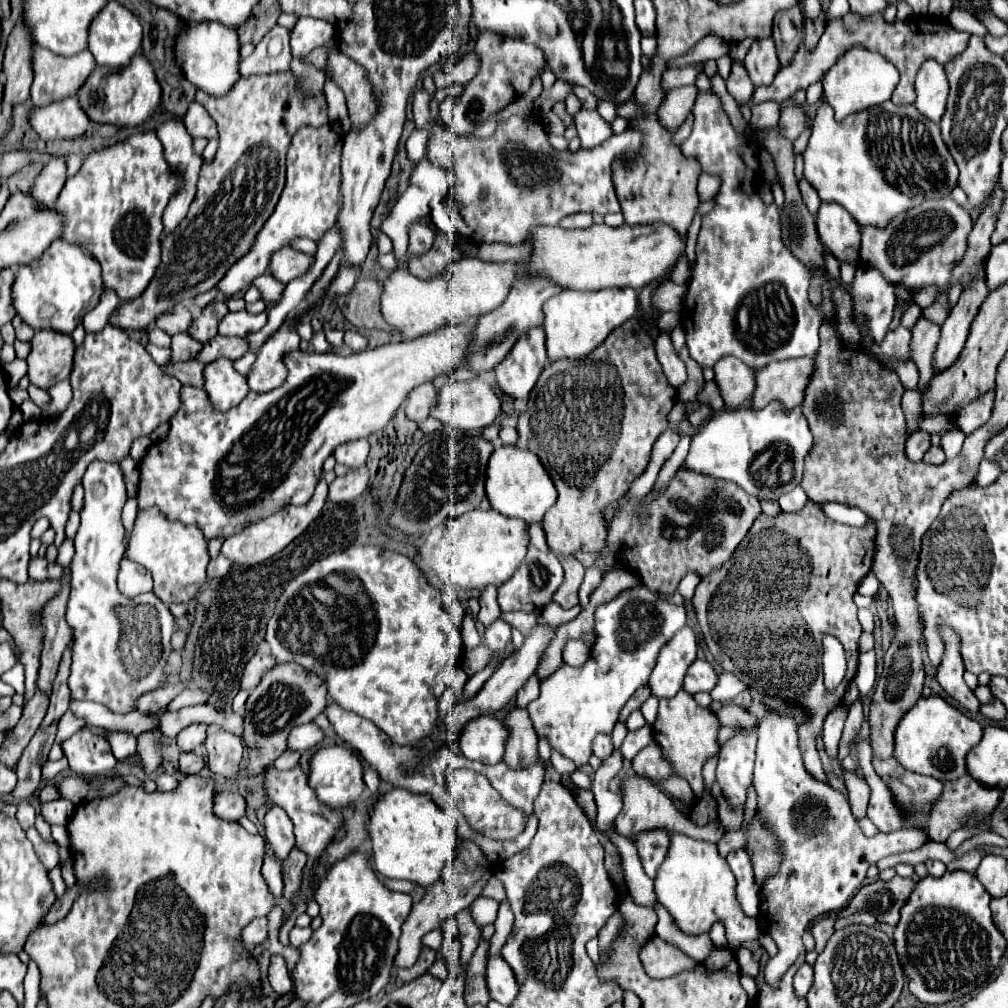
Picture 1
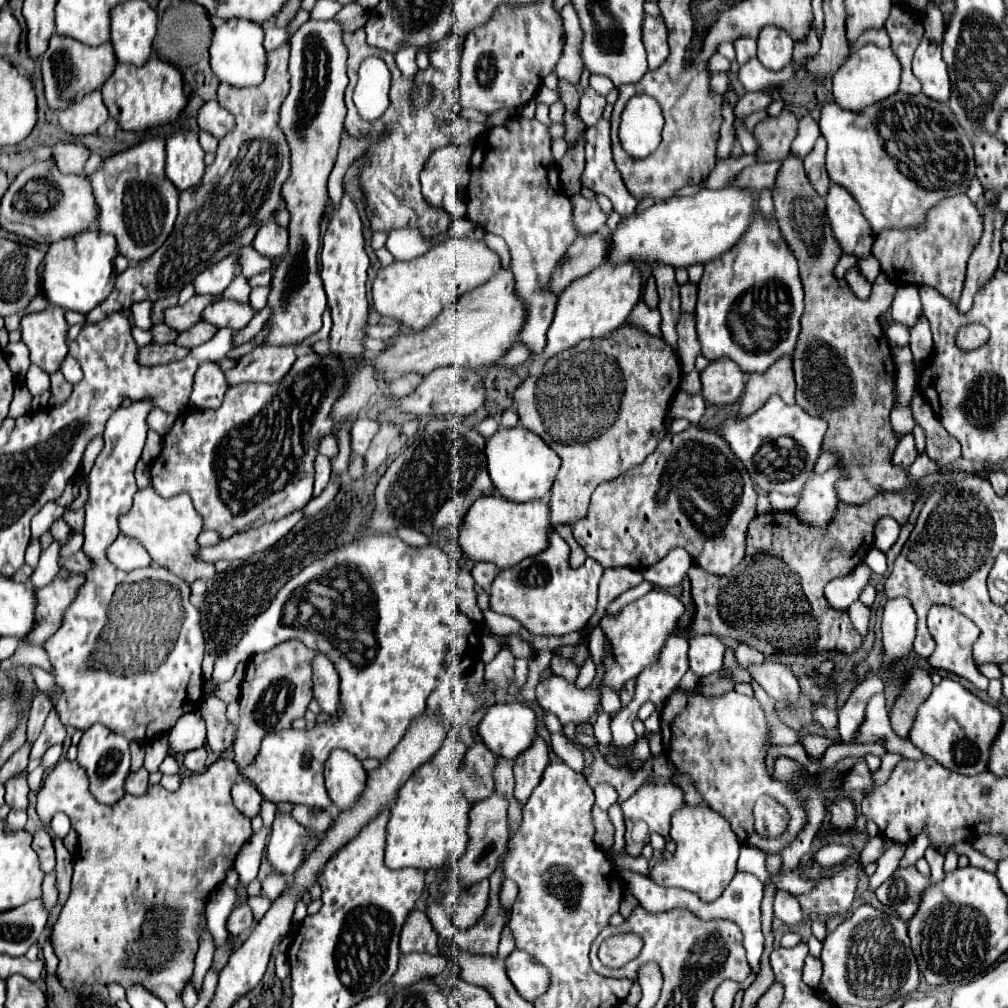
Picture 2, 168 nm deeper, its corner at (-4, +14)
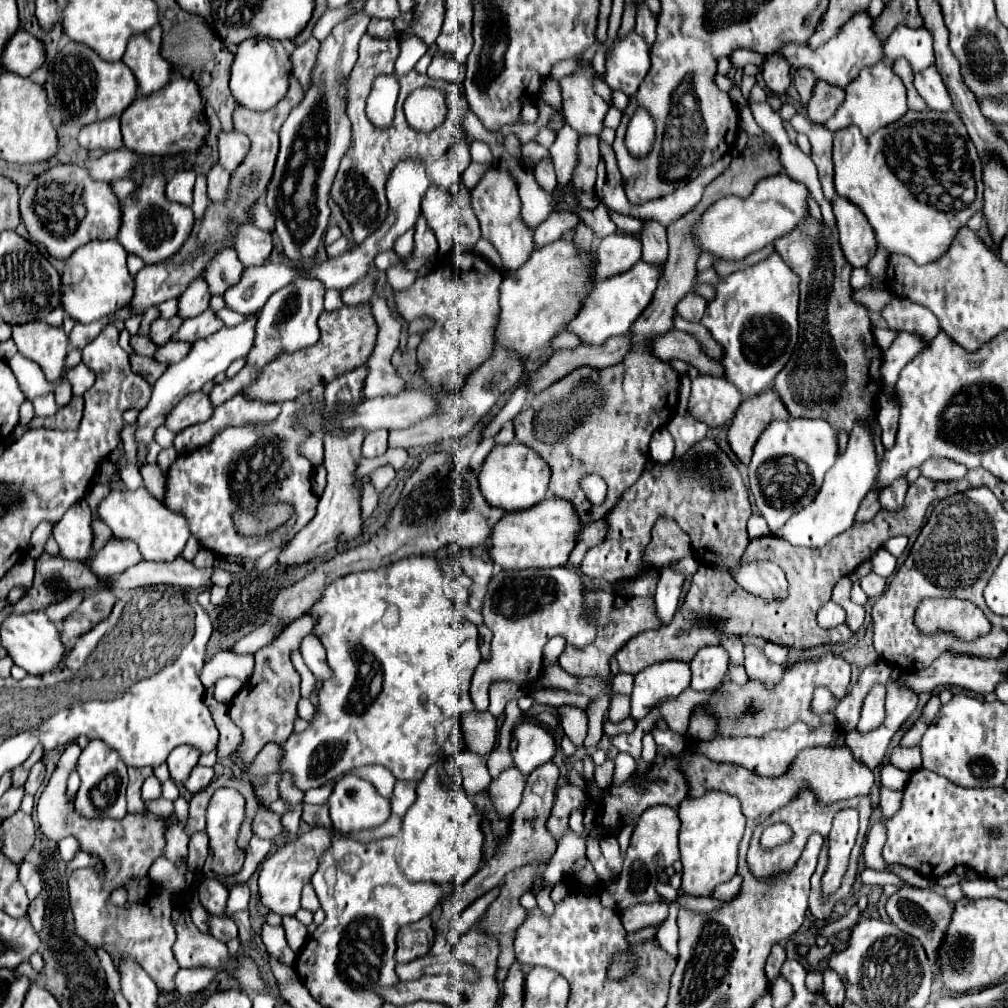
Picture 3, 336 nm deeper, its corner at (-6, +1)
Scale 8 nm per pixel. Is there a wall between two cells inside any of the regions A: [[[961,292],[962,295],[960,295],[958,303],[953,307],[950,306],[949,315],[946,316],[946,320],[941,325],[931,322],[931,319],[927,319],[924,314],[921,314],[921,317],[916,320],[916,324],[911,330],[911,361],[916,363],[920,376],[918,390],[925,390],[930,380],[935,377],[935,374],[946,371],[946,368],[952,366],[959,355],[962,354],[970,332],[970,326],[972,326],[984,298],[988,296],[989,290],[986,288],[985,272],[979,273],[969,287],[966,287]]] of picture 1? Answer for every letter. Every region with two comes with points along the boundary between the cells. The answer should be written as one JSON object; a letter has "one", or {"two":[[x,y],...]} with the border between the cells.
{"A":{"two":[[941,325],[940,336],[932,356],[931,368],[934,374]]}}

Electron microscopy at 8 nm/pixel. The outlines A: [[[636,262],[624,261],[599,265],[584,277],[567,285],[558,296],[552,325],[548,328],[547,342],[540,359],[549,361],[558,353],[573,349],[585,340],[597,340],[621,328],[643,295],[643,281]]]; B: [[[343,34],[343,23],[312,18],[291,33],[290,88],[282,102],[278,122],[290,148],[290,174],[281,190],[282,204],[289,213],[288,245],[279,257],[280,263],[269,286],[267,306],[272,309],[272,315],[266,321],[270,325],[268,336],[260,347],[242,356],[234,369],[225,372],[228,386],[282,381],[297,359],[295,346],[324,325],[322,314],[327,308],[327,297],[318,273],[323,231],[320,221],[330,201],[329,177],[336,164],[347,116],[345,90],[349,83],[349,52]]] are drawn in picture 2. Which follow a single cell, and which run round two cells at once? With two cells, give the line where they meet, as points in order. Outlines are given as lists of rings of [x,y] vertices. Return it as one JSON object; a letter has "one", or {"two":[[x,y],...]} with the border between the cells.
{"A":"one","B":{"two":[[261,346],[265,344],[292,344],[294,346]]}}

